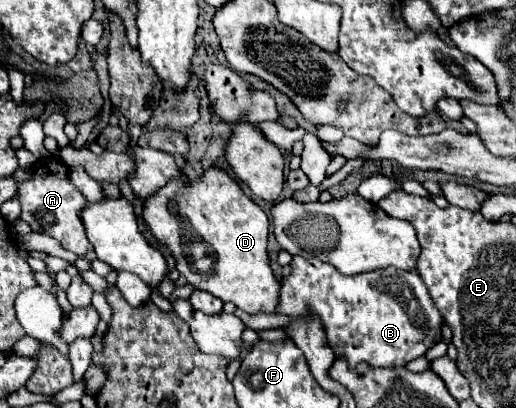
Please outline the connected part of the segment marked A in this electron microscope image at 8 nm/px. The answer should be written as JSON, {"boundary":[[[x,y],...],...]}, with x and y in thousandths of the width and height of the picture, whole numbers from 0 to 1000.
{"boundary":[[[89,387],[89,402],[85,397],[70,402],[66,436],[35,456],[39,500],[43,500],[39,534],[54,544],[66,569],[81,569],[109,583],[128,613],[163,632],[163,623],[178,613],[178,598],[171,598],[171,583],[163,578],[163,554],[155,549],[155,510],[163,510],[167,485],[136,446],[132,426],[136,426],[132,407],[124,407],[112,387]]]}

